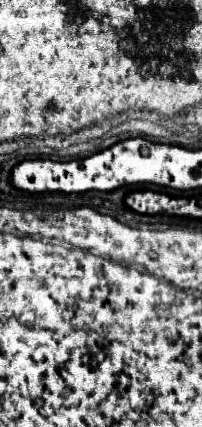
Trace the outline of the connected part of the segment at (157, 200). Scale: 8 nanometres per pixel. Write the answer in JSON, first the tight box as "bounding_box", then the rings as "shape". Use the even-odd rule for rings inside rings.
{"bounding_box":[125,191,167,214],"shape":[[[137,191],[125,197],[126,205],[140,214],[165,213],[167,195],[152,191]]]}

